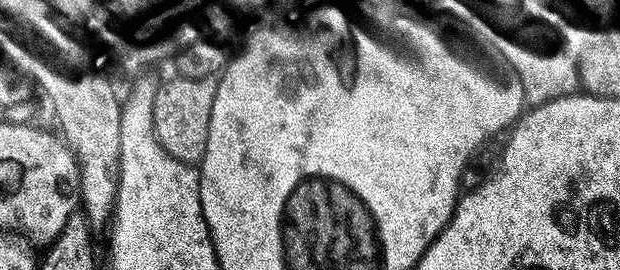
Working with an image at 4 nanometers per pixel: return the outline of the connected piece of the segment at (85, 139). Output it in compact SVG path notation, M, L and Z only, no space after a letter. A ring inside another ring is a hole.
M43 67L38 74L37 87L46 95L48 103L54 107L54 116L58 119L60 135L78 163L78 177L80 178L80 208L91 225L109 225L110 217L114 215L114 199L118 189L118 159L120 158L120 114L122 100L120 92L114 89L114 84L106 76L98 72L78 72L69 76L58 68Z

